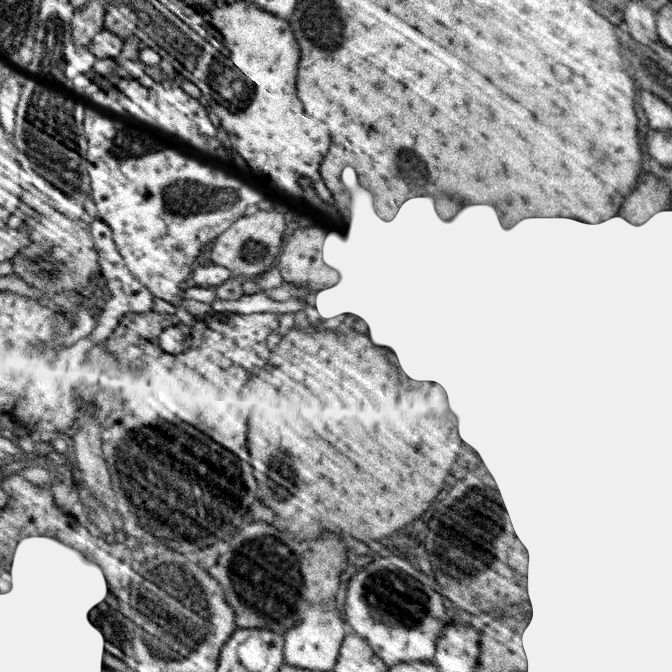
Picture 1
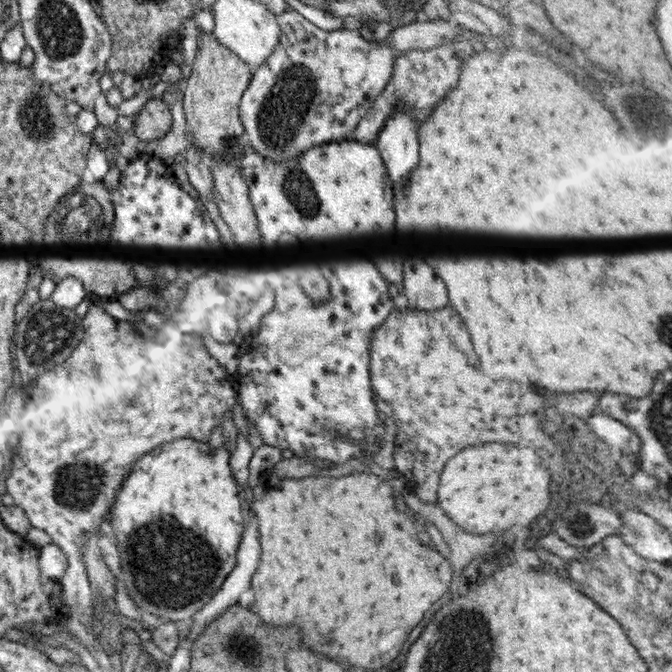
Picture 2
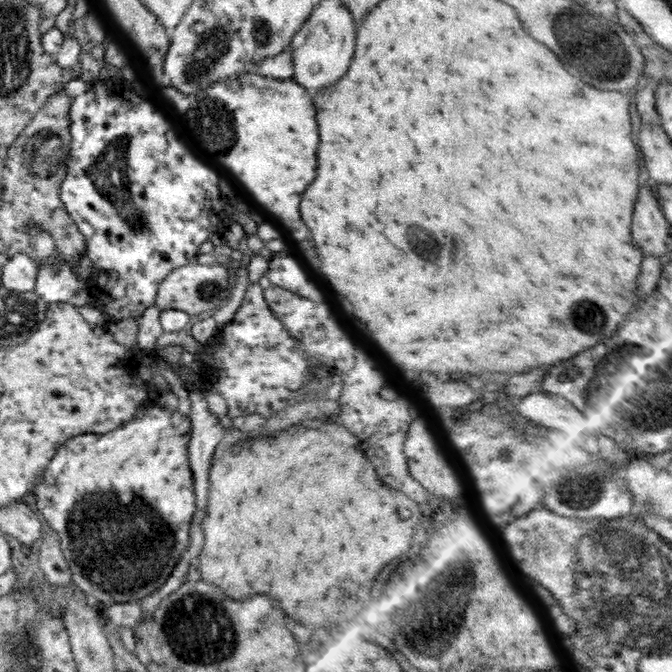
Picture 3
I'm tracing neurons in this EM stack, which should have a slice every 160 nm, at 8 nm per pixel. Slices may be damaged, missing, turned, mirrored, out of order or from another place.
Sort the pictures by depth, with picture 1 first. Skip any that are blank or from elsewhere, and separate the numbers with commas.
1, 3, 2

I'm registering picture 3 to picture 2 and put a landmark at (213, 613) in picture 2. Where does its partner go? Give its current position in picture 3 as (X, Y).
(162, 597)

